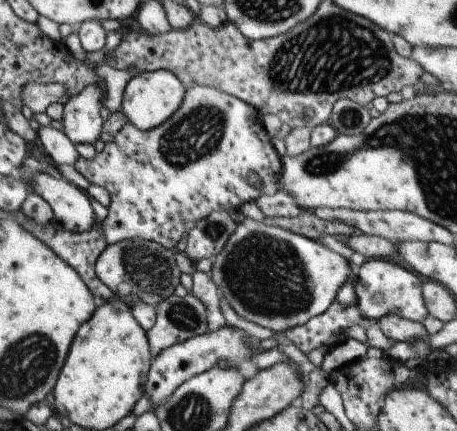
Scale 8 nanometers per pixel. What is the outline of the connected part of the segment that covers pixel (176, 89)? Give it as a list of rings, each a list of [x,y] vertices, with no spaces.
[[[164,69],[141,71],[126,84],[121,110],[126,114],[128,123],[134,124],[142,131],[152,130],[160,124],[164,124],[166,120],[170,120],[170,116],[174,112],[178,112],[178,108],[184,100],[184,94],[186,94],[184,84],[172,72]]]

